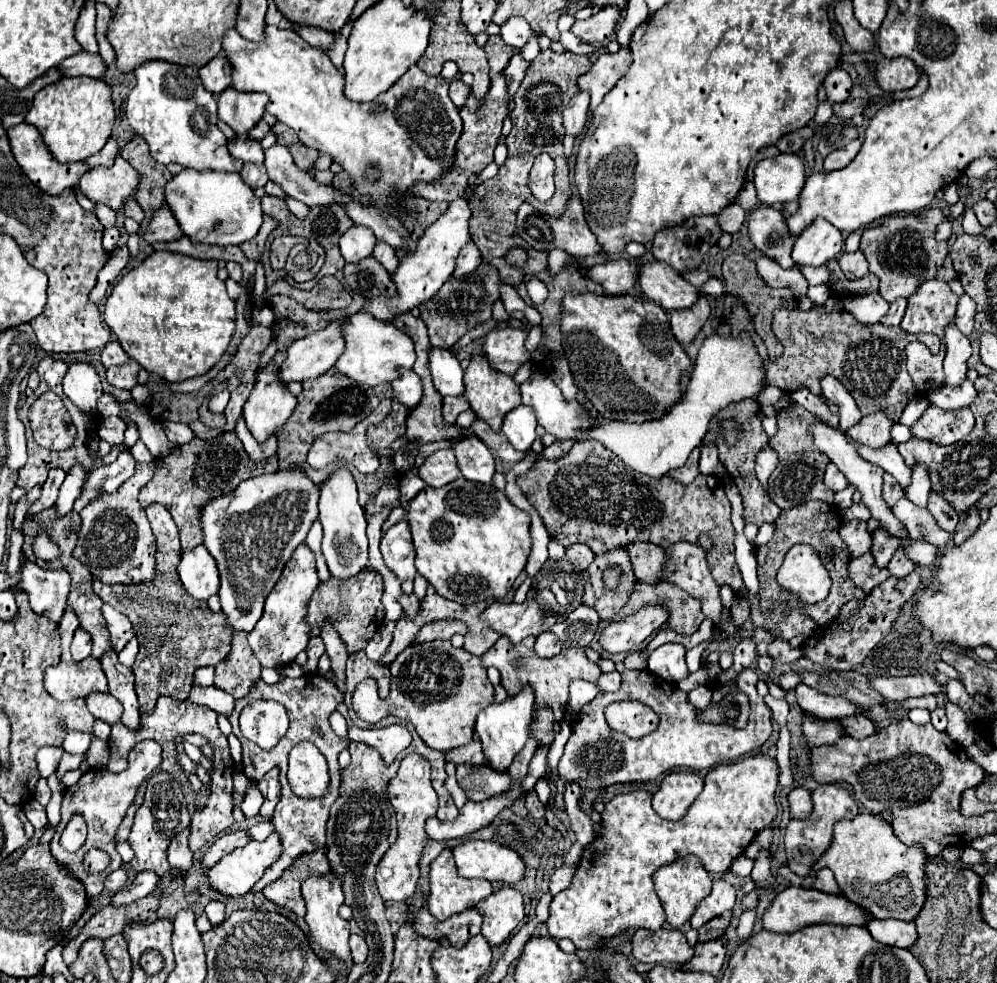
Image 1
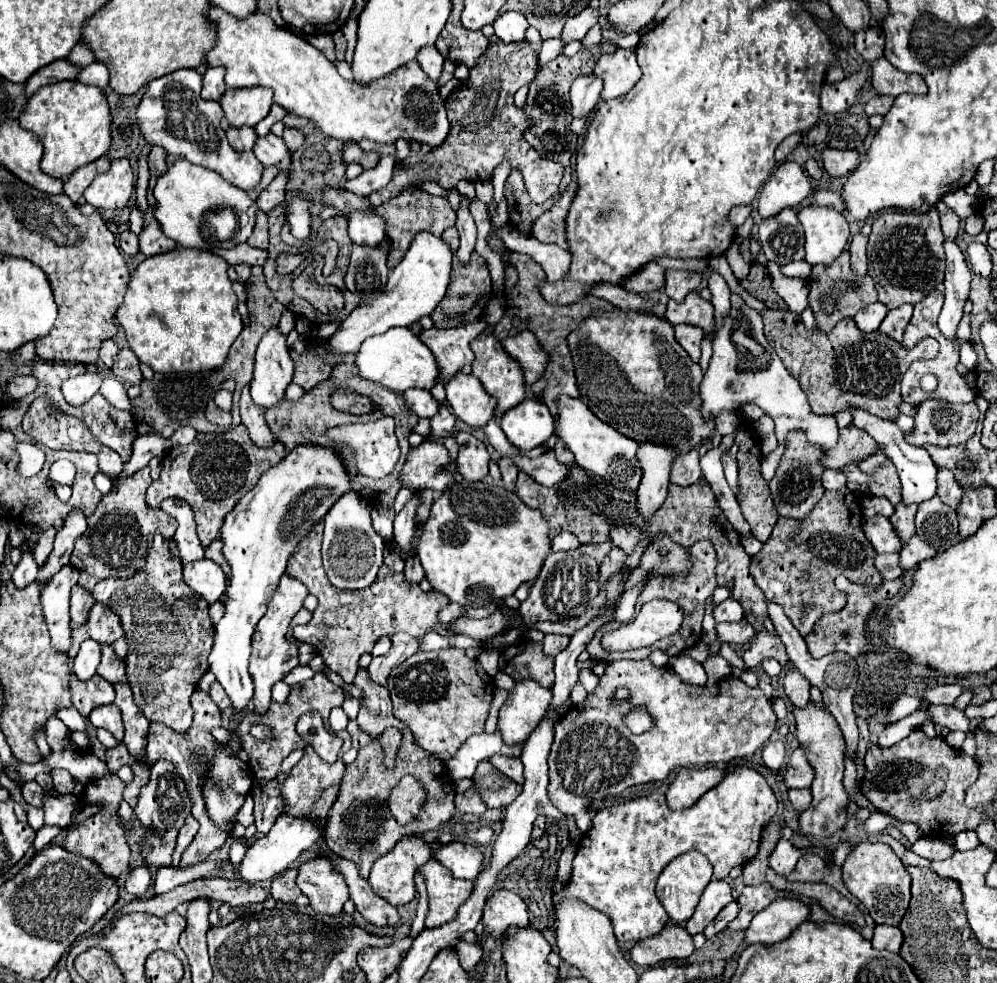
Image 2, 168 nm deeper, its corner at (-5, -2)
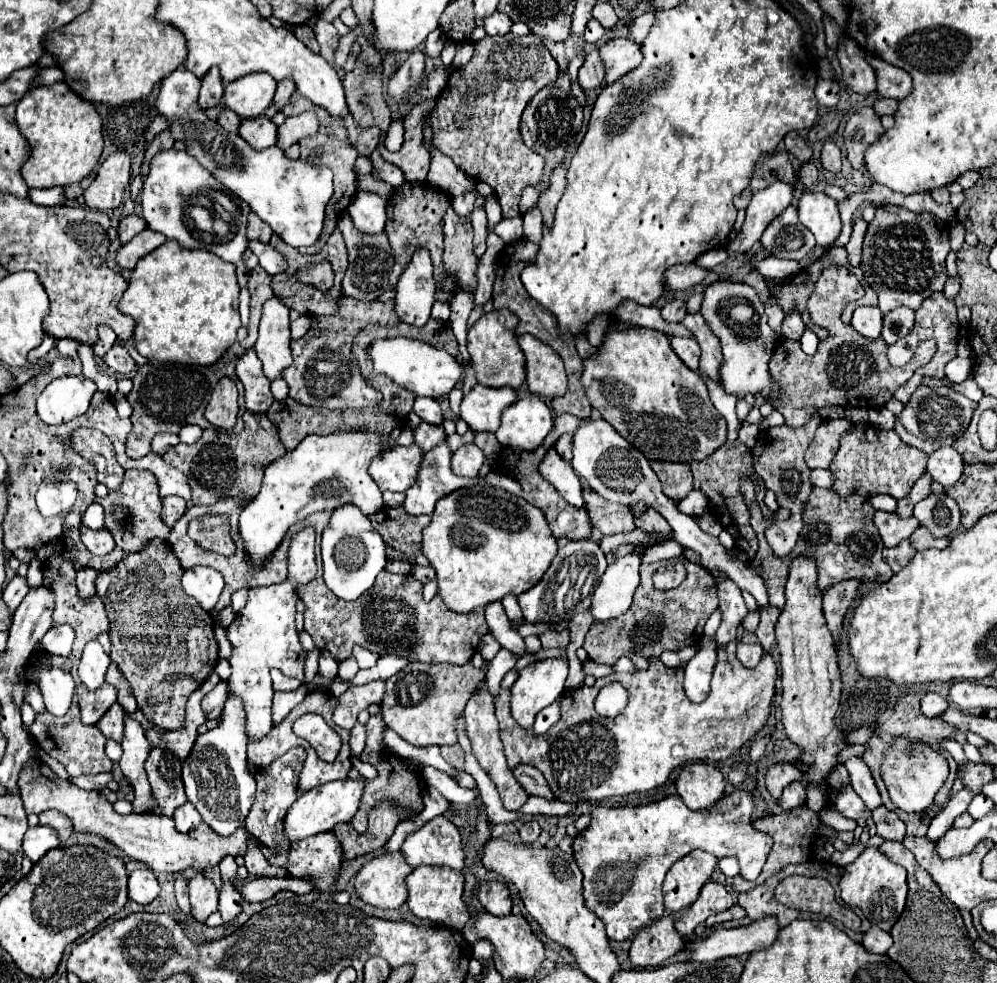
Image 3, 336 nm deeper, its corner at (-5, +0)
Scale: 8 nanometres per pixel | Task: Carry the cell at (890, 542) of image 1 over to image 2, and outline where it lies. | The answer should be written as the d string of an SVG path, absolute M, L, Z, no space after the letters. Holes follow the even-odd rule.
M902 502L896 506L896 512L892 514L890 522L894 524L894 530L898 532L898 538L902 540L902 546L916 534L914 532L914 514L916 514L916 504L904 506Z

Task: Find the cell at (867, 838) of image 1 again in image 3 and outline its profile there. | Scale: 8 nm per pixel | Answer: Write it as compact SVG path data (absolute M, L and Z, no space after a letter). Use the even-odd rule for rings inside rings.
M866 848L862 856L844 868L840 880L840 898L848 906L858 906L872 926L882 930L890 930L894 922L900 918L906 902L906 870L894 862L890 862L878 848Z

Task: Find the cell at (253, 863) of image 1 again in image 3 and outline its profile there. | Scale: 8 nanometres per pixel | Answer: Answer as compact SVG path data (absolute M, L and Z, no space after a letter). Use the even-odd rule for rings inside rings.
M344 778L344 780L334 780L328 784L322 784L314 790L304 792L288 810L286 820L284 820L284 832L288 836L290 842L294 840L302 840L308 836L316 836L320 832L328 832L332 830L336 824L340 822L350 822L360 806L360 798L364 792L366 782L362 778L352 780L352 778Z

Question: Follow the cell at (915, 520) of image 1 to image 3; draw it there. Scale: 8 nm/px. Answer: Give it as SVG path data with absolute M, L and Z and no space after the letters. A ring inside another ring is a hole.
M930 494L914 506L914 518L936 538L952 538L960 526L958 504L948 494Z

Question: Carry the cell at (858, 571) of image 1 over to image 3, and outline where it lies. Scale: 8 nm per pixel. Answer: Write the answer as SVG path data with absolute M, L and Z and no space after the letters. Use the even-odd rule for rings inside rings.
M910 540L900 542L900 544L894 546L894 548L884 548L884 558L886 558L888 566L892 568L892 572L902 570L902 566L906 566L914 554L916 554L916 550L912 548Z

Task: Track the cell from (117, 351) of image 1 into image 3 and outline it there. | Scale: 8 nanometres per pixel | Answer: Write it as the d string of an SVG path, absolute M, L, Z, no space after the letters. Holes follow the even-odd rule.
M98 326L98 342L94 344L94 354L104 356L116 342L116 334L108 326Z

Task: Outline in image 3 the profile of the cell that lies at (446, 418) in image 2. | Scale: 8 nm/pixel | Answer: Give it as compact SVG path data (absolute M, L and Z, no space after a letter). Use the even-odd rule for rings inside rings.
M420 422L412 430L412 434L414 434L414 444L418 444L422 452L432 450L432 446L438 446L442 442L442 438L446 438L442 426L430 426L426 422Z

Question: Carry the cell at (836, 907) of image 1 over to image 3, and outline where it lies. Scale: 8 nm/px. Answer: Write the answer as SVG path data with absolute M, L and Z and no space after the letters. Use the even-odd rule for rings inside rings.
M762 918L748 926L734 930L712 930L704 936L688 956L690 962L710 962L726 956L742 956L764 950L774 944L778 936L778 922L774 918Z

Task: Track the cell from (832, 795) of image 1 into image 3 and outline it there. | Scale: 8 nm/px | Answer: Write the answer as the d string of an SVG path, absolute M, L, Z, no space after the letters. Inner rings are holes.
M796 556L786 582L786 606L776 624L776 638L782 666L782 724L788 738L802 748L800 760L810 764L810 782L828 780L836 768L836 754L844 748L844 734L834 724L840 702L840 678L834 638L822 614L822 596L816 584L816 558Z

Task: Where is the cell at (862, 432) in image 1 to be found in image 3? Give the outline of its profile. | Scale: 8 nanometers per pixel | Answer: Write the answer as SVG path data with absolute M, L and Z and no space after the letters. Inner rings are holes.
M824 420L818 426L814 440L806 450L808 468L828 468L839 448L840 436L848 428L850 428L848 420Z

